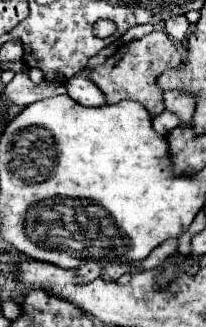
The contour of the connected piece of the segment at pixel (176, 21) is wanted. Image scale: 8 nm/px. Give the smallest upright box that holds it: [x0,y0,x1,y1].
[165,16,189,40]

